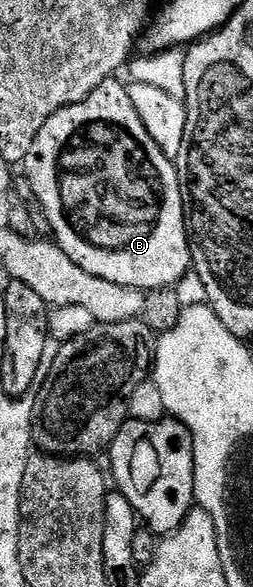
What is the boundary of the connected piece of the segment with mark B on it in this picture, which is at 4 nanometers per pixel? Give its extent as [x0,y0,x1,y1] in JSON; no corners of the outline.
[23,80,191,292]

